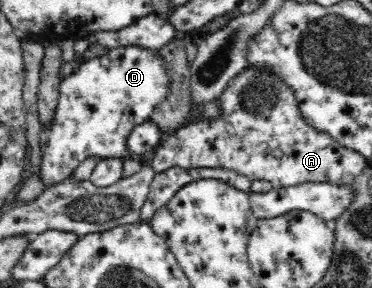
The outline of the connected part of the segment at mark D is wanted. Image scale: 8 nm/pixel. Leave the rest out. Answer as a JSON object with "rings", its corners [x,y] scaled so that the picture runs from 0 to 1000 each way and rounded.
{"rings":[[[368,156],[288,167],[288,184],[277,194],[218,215],[177,271],[167,267],[145,417],[108,462],[108,604],[126,649],[180,622],[180,611],[194,608],[207,576],[245,538],[272,556],[349,549],[352,524],[341,510],[347,465],[371,434],[401,420],[414,372],[444,351],[454,326],[457,260],[425,174]]]}

